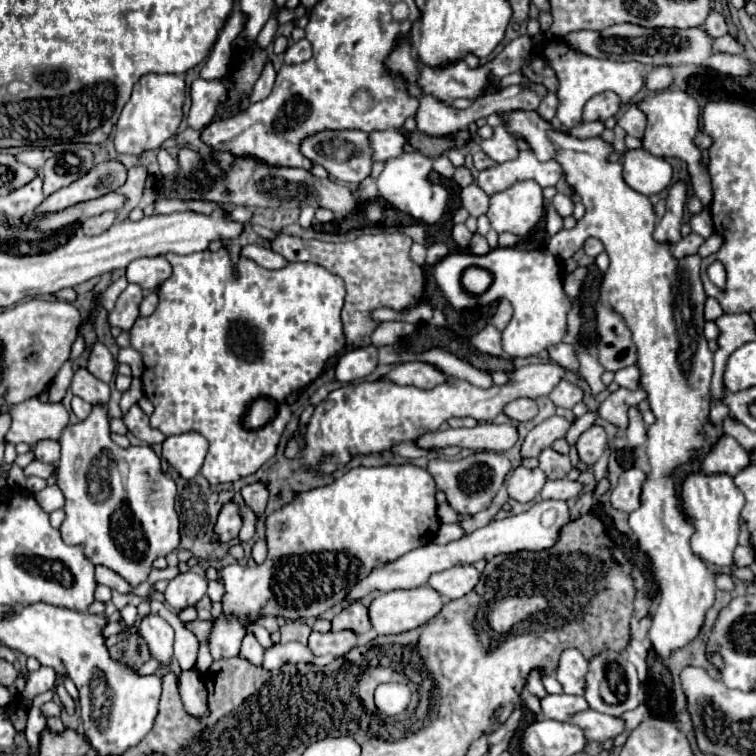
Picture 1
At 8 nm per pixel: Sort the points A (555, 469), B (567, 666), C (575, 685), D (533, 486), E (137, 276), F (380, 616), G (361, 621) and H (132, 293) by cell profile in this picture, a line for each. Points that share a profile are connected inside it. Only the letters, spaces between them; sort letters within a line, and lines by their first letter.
A
B C
D
E
F
G
H

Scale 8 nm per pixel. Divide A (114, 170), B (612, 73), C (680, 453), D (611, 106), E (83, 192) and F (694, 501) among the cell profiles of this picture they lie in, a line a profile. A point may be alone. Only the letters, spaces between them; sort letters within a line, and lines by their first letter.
A E
B
C
D
F

